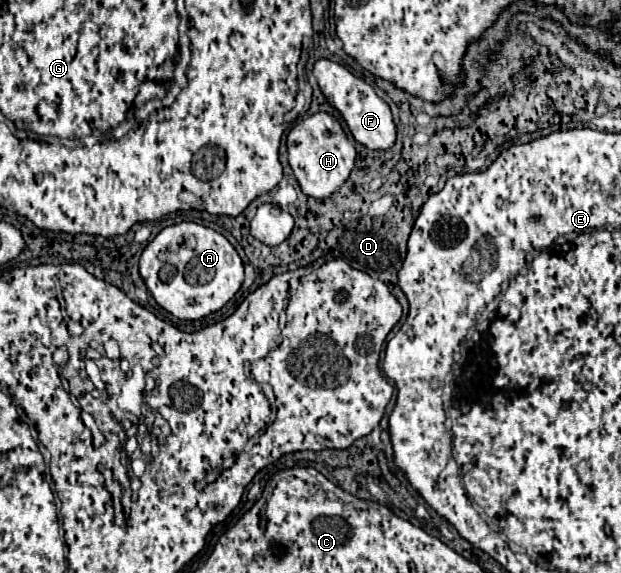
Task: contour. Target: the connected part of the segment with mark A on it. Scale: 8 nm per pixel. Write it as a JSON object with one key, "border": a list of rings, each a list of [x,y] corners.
{"border":[[[195,222],[165,226],[143,250],[139,272],[155,302],[179,320],[199,320],[223,308],[243,282],[243,262],[231,242]]]}

